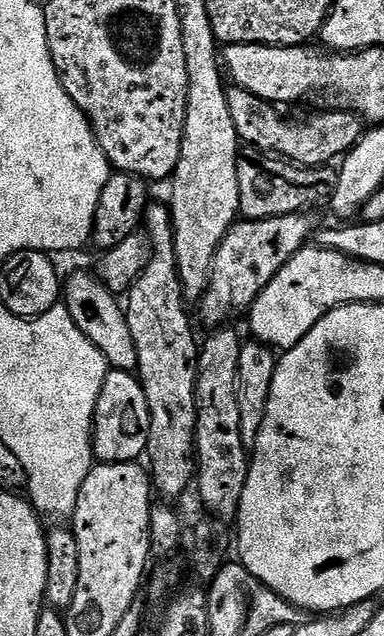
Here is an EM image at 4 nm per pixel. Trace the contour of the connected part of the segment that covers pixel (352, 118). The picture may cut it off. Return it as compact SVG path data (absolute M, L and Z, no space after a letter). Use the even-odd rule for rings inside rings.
M231 89L228 94L232 124L236 124L239 139L247 147L263 150L294 163L296 166L329 167L337 163L343 156L349 154L352 147L357 146L364 133L363 119L354 110L334 108L331 114L322 114L319 118L306 118L303 122L289 122L278 115L277 105L263 102L255 94L247 90ZM335 161L335 162L334 162Z

